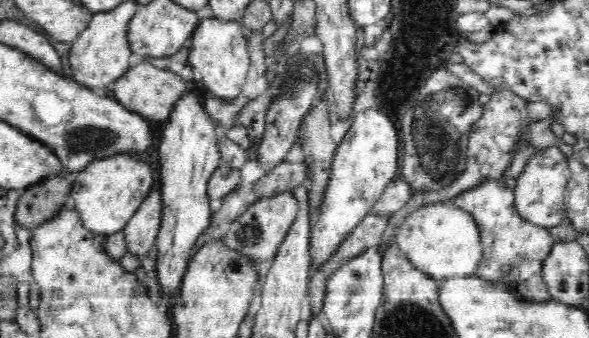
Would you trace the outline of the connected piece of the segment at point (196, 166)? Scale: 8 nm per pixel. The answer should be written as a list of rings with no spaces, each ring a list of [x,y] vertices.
[[[193,87],[178,101],[173,114],[167,120],[168,124],[162,130],[160,148],[158,148],[162,164],[159,180],[164,210],[154,244],[160,248],[158,266],[156,266],[158,282],[162,284],[166,294],[172,294],[174,288],[180,288],[190,252],[198,236],[211,222],[212,212],[207,187],[212,172],[218,168],[221,161],[221,149],[218,148],[220,137],[216,134],[217,125],[204,109],[203,97],[198,89]]]

